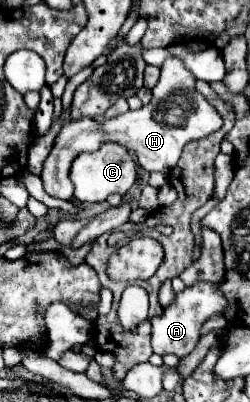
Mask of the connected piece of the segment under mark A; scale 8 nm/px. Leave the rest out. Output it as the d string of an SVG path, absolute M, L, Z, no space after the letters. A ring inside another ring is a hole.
M196 282L188 288L184 288L182 292L178 292L172 300L170 306L164 308L164 312L156 318L152 318L152 350L154 354L176 354L180 358L188 356L198 338L200 338L200 330L202 330L202 324L212 318L212 316L220 316L224 312L224 308L228 306L228 300L224 296L224 292L220 292L218 284L212 284L212 282Z

